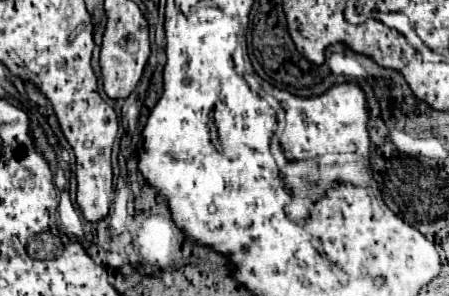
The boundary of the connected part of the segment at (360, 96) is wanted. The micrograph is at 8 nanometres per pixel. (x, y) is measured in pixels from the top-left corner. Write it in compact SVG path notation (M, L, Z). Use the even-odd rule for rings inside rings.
M337 83L325 93L307 99L273 87L269 87L269 91L281 101L287 111L287 127L281 135L281 147L288 159L314 159L327 151L370 156L371 141L367 121L371 117L371 111L367 107L367 95L357 83Z

